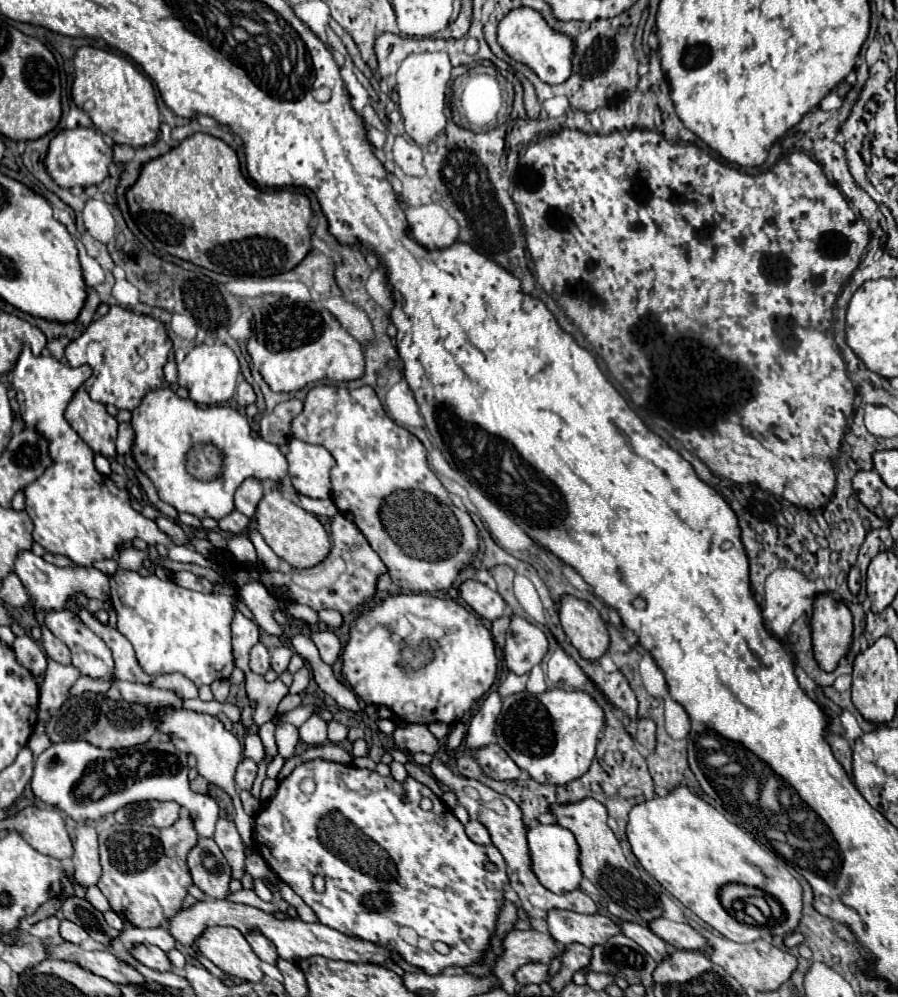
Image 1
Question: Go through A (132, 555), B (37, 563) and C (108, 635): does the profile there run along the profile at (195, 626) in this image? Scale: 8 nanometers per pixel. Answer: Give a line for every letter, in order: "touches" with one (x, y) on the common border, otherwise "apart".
A: touches (127, 569)
B: touches (109, 588)
C: touches (134, 653)

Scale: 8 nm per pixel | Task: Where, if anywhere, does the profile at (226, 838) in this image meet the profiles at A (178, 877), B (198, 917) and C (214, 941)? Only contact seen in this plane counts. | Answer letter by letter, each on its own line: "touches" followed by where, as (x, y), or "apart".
A: apart
B: apart
C: apart

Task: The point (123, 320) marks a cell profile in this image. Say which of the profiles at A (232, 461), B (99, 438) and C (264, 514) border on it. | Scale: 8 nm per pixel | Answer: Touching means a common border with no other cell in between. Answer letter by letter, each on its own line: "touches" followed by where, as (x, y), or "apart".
A: touches (144, 396)
B: touches (92, 398)
C: apart

